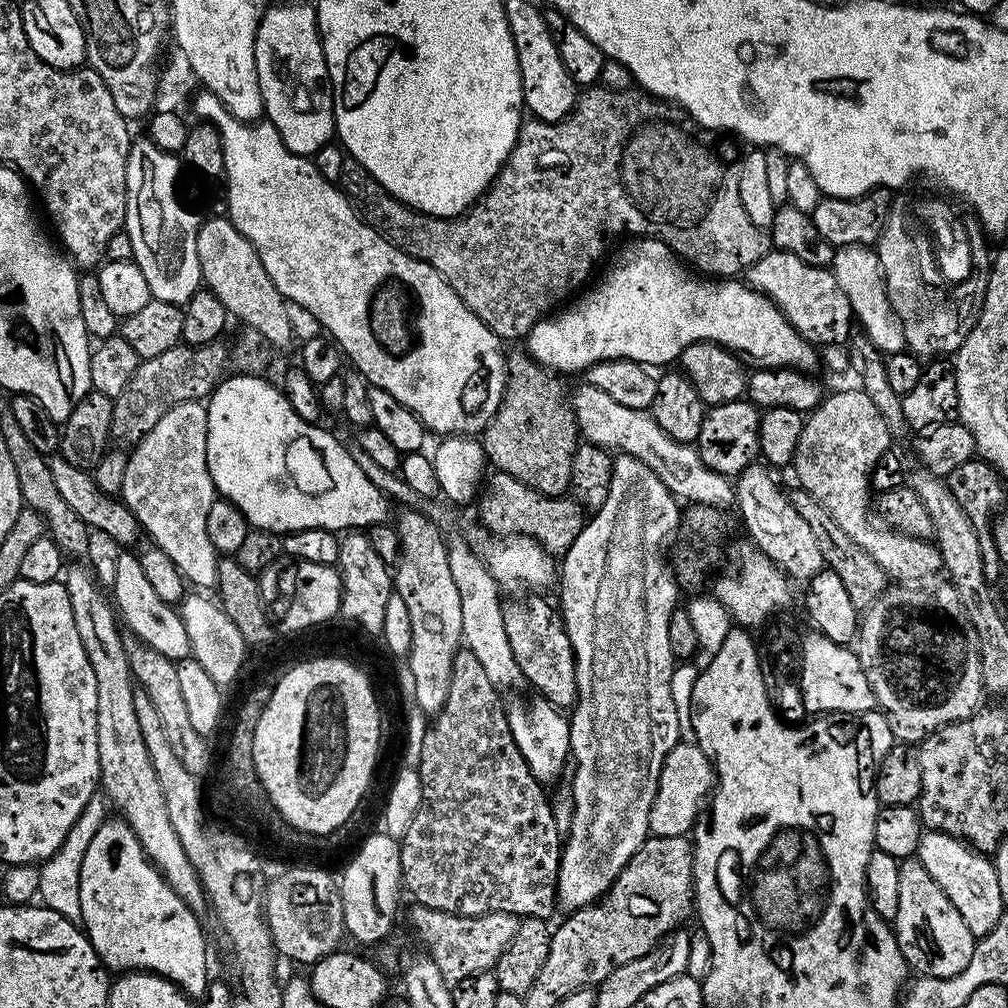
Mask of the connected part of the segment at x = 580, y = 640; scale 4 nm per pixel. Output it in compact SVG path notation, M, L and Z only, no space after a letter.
M617 455L612 461L612 481L610 482L610 494L606 494L606 502L601 508L591 513L590 519L578 534L578 538L574 538L574 542L564 553L562 563L558 568L558 589L560 588L558 611L564 621L564 628L568 632L570 646L576 655L576 703L570 709L570 746L572 747L570 760L573 765L576 763L576 769L572 772L572 793L570 793L570 799L573 802L573 820L570 822L570 830L562 844L560 869L556 875L556 899L559 907L564 910L575 910L584 908L587 904L595 904L614 883L616 875L623 870L626 862L634 858L636 851L650 836L648 819L650 810L654 806L654 798L658 794L662 766L666 762L666 754L670 754L670 750L674 750L674 746L682 740L680 736L682 718L674 706L674 698L670 690L674 657L670 650L670 638L668 637L670 614L678 607L678 601L676 601L678 585L673 569L666 559L666 552L664 556L664 539L675 528L677 531L681 524L681 505L673 496L672 491L662 482L662 478L658 478L658 474L654 474L654 470L650 470L650 466L646 466L646 462L642 462L637 457Z

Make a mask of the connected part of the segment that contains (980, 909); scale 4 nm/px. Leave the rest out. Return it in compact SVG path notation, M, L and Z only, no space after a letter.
M925 831L920 837L918 858L930 878L938 882L942 894L950 898L954 910L962 914L962 922L970 929L974 937L990 934L994 926L1006 914L1006 905L1002 902L1002 889L998 886L998 874L994 870L991 859L985 853L977 852L961 840L950 838L941 832Z

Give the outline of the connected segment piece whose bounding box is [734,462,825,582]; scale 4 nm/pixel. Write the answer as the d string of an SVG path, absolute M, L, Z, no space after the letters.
M753 462L734 482L734 502L740 508L747 536L760 552L765 553L789 579L807 582L814 574L823 571L824 559L810 526L803 521L798 510L790 504L787 493L780 490L765 465Z

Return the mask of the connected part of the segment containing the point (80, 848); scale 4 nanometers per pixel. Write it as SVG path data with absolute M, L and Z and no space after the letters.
M97 790L90 798L90 802L86 802L86 810L82 810L82 814L78 814L78 822L74 822L74 826L70 826L60 849L51 858L43 861L38 868L40 873L38 896L39 899L44 899L41 900L43 907L62 914L62 918L66 918L74 925L79 925L82 921L82 898L80 897L82 858L86 858L86 846L90 846L90 838L94 838L94 834L98 834L98 830L109 815L107 807L109 808L109 805L106 803L103 791Z

